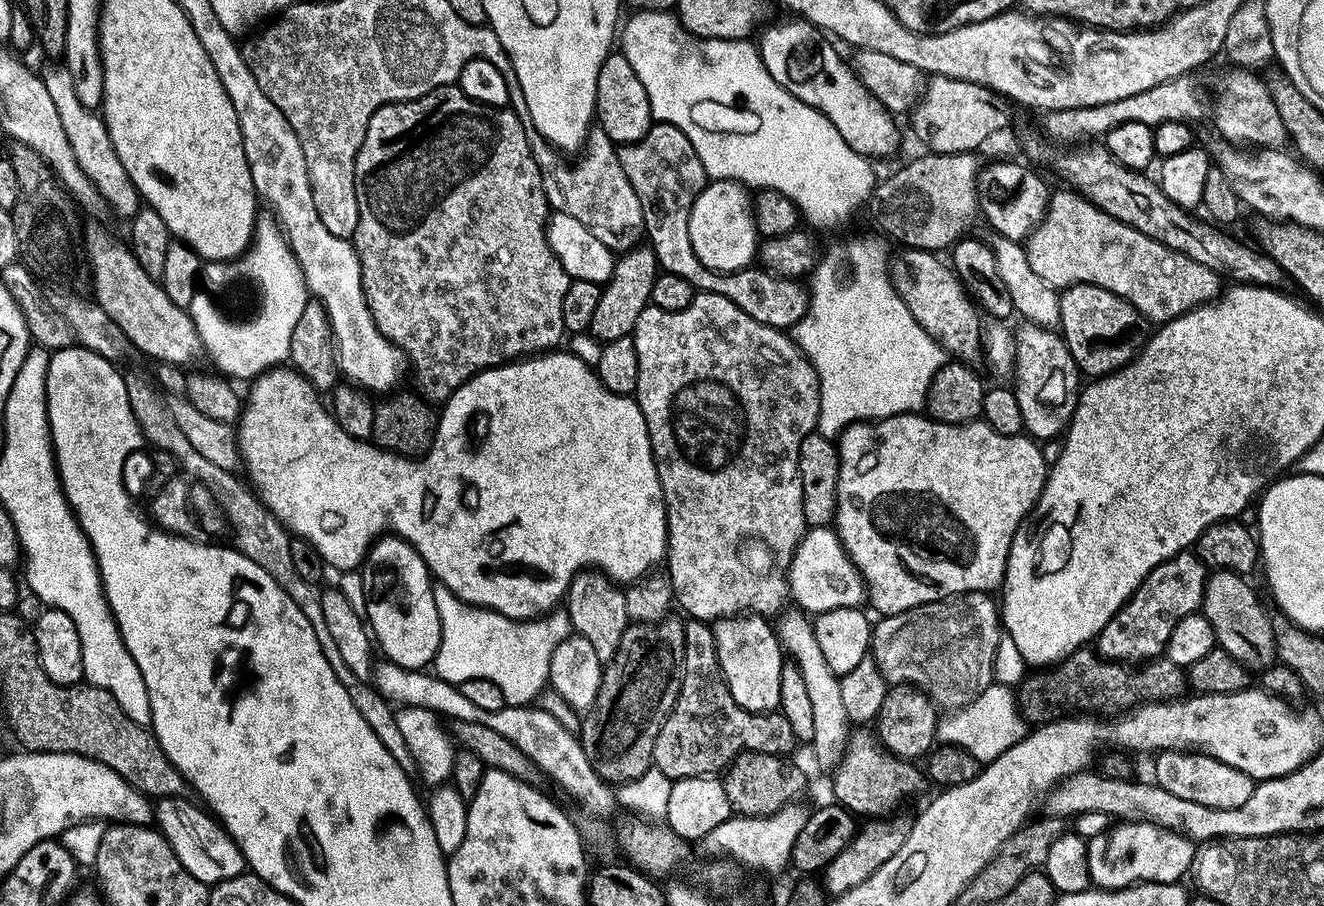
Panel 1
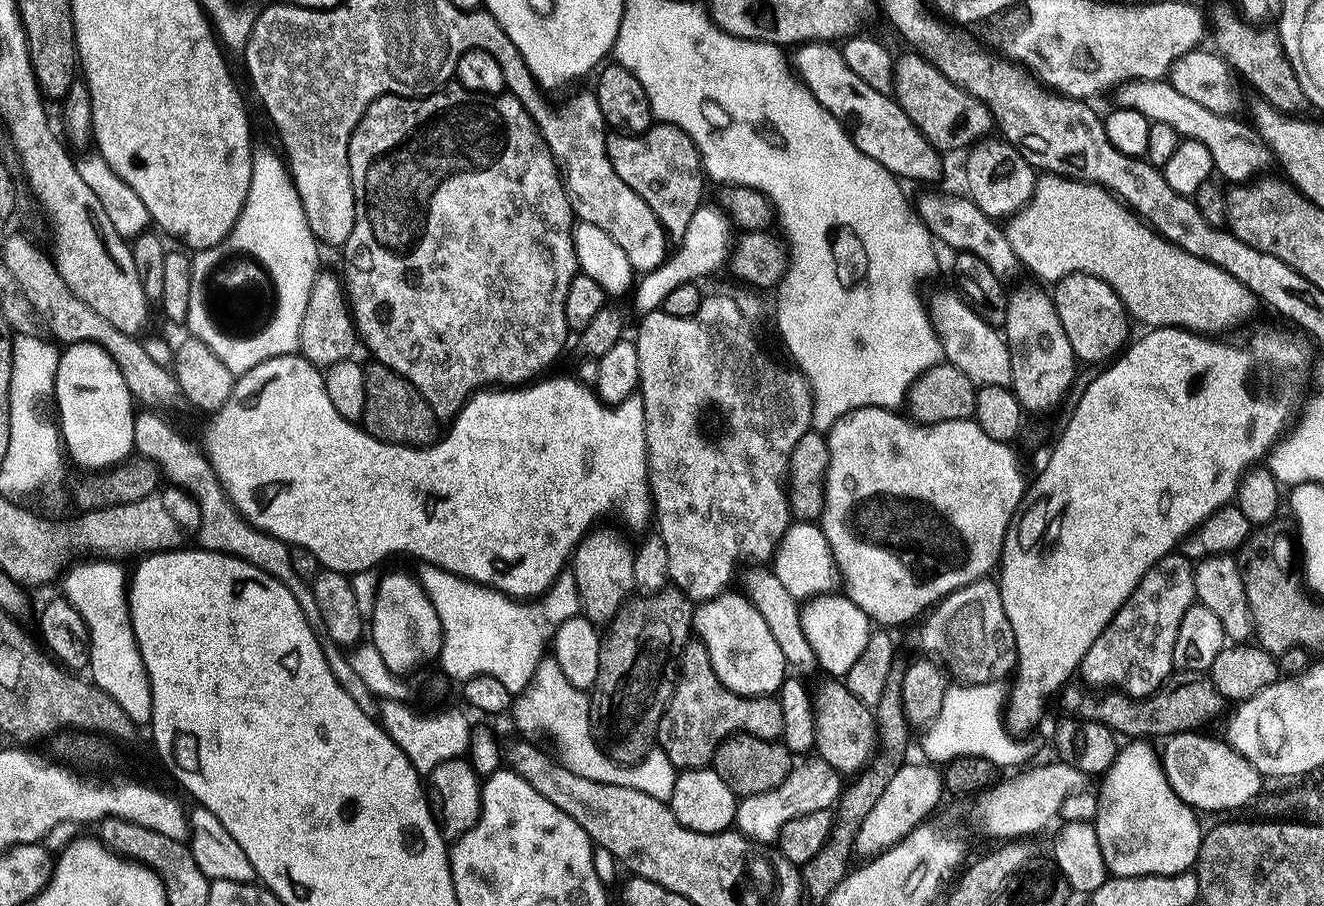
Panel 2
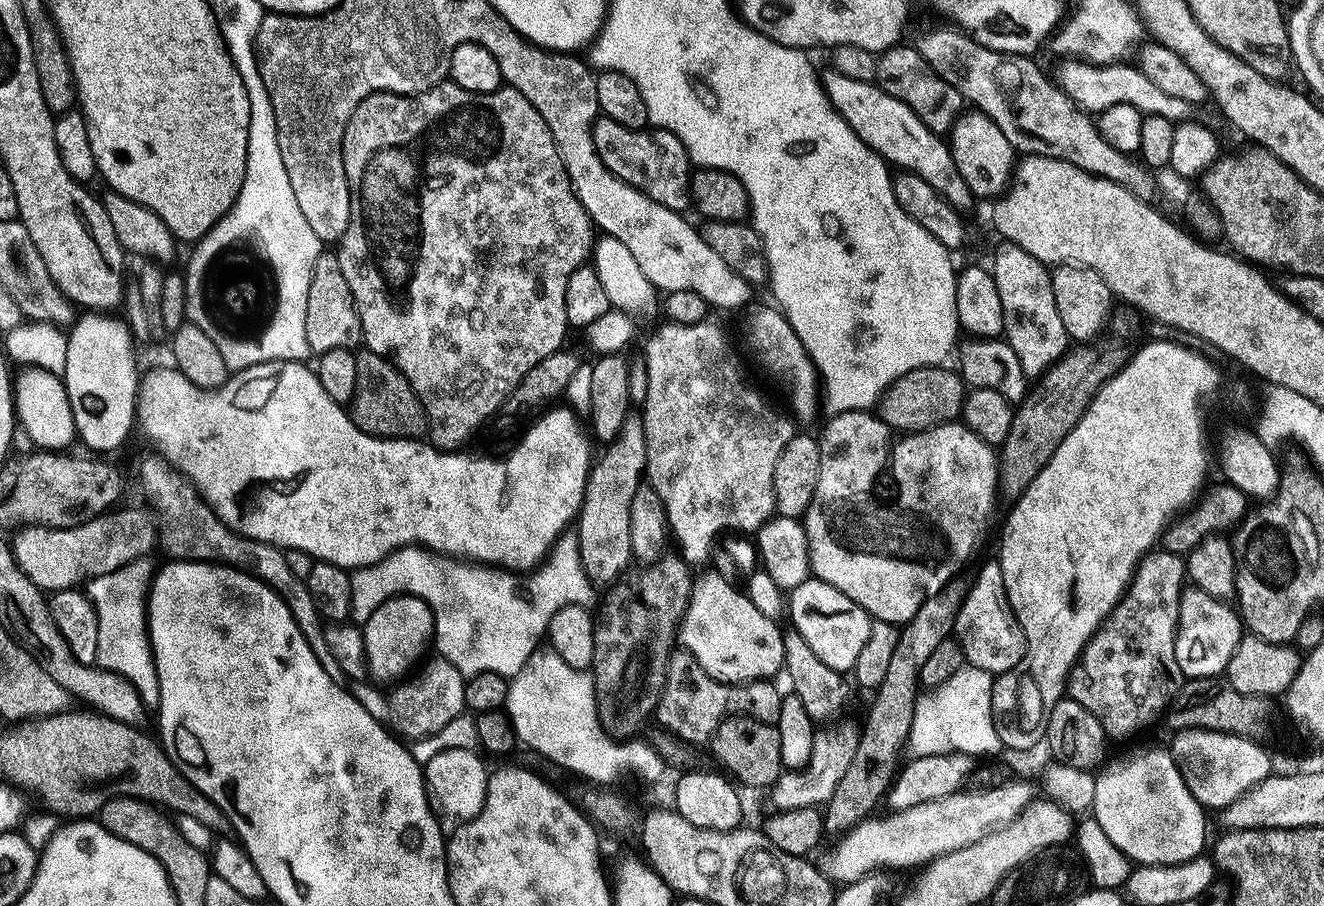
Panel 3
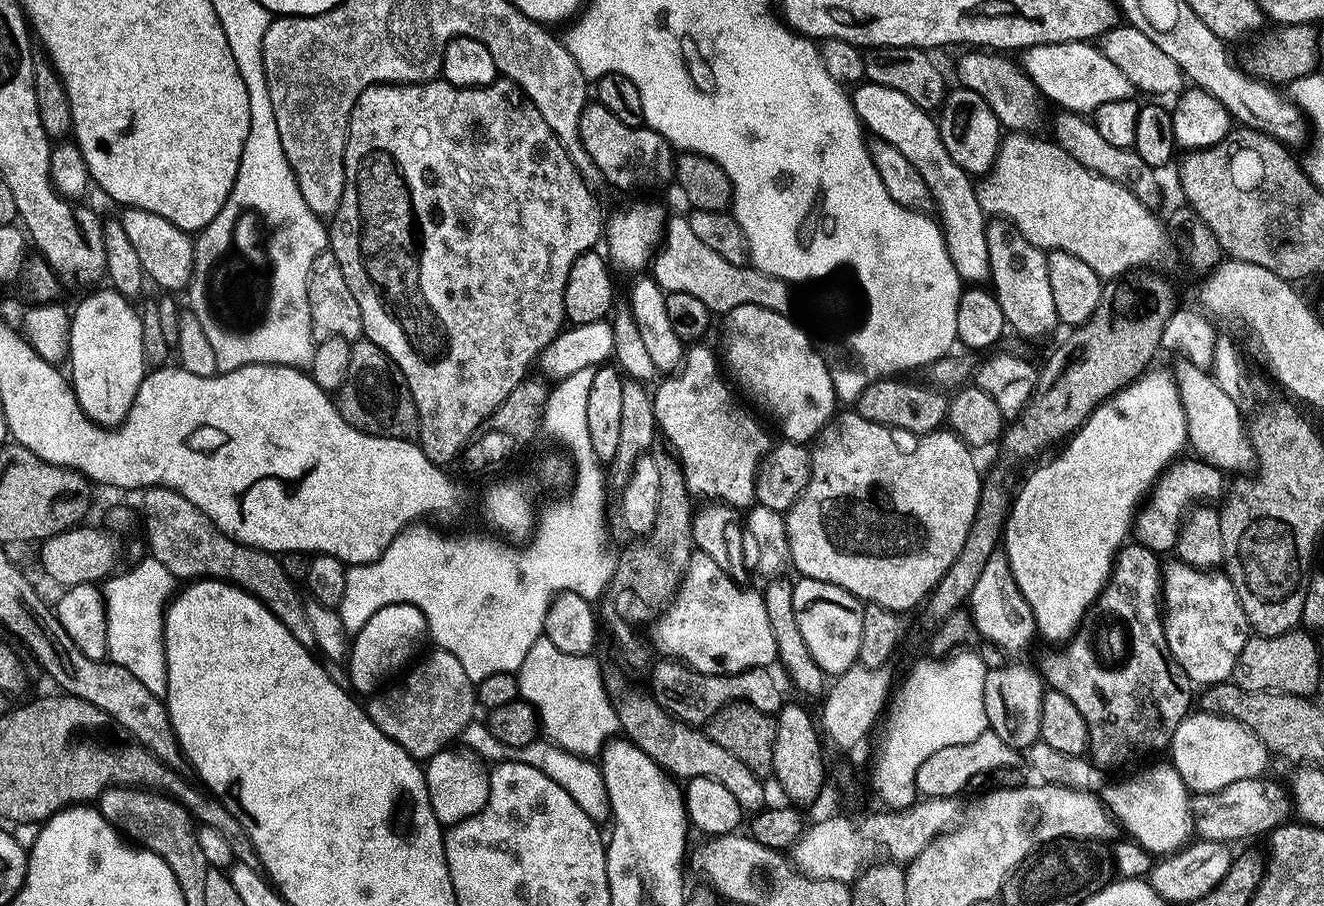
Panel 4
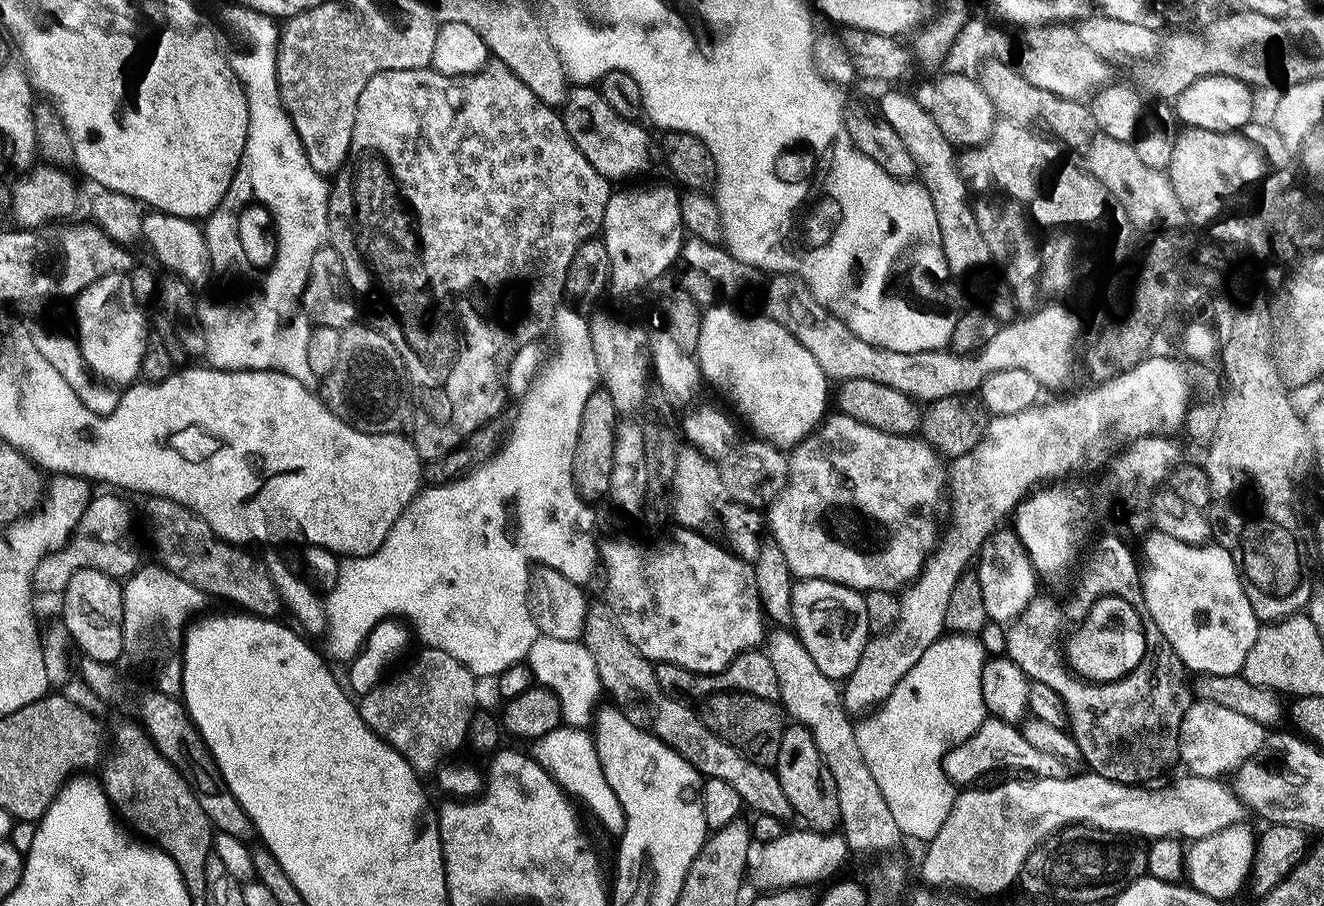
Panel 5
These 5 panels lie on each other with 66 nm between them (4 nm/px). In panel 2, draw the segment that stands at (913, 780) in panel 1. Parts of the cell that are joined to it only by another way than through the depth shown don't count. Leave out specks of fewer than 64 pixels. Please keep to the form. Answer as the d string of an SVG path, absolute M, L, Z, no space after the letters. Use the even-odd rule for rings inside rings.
M828 682L814 696L816 705L816 746L819 759L844 778L855 778L872 763L878 752L876 714L867 708L854 694L850 694L847 683Z

